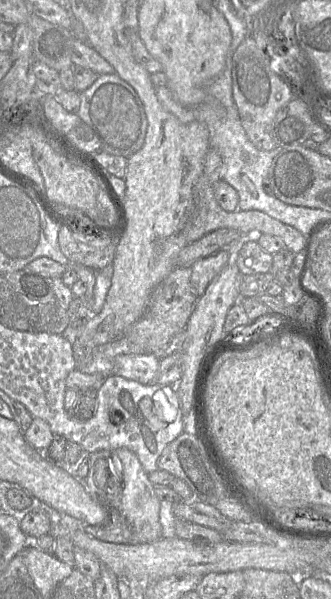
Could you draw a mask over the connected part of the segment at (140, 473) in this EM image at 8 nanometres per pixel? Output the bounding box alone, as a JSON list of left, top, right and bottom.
[86,448,162,543]

